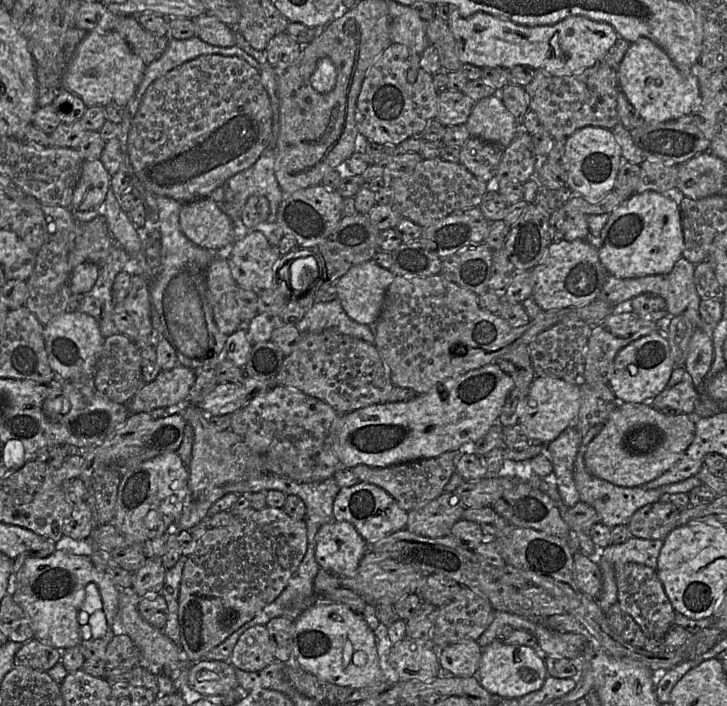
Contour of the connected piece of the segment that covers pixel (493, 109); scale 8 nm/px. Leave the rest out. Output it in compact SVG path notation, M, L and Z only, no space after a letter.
M500 93L476 101L465 123L472 137L507 147L519 129L512 114L505 107Z

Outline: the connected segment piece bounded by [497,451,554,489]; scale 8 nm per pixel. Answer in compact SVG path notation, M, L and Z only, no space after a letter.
M545 451L522 461L504 459L503 466L497 475L519 478L524 483L540 489L542 478L552 476L553 470L553 463Z

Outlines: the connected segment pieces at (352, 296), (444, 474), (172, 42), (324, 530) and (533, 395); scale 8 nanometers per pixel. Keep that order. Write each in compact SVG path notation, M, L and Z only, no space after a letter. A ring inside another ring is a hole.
M373 260L352 267L336 284L338 299L348 316L362 325L376 322L380 316L387 289L394 277L390 269L380 267Z
M453 450L433 458L418 459L383 468L357 465L351 470L360 482L381 487L408 512L423 507L444 492L451 475L456 471L456 462L461 455L459 451Z
M197 36L184 40L170 38L167 48L162 55L146 65L144 76L129 102L131 102L137 94L142 94L143 96L152 82L169 71L199 56L208 54L241 58L260 74L261 68L258 61L236 45L231 47L214 46L206 43Z
M349 522L323 525L315 540L315 558L320 568L340 578L354 577L368 552L368 544Z
M536 376L526 396L517 406L518 423L527 432L531 441L548 444L574 423L579 408L580 390L578 383L569 383L554 377Z

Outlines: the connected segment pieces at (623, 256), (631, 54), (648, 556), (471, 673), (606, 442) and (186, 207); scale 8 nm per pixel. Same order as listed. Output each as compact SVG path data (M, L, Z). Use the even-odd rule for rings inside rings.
M654 191L634 193L617 206L601 230L597 255L607 273L636 278L669 273L684 249L679 195Z
M639 38L630 45L616 72L620 92L644 122L664 122L695 114L701 105L699 82L692 70L680 69L664 50L647 38Z
M631 537L625 543L599 549L596 560L602 574L602 589L596 601L604 613L618 601L617 569L626 563L637 563L656 570L663 541Z
M462 640L439 650L442 672L459 678L477 677L482 649L476 641Z
M618 403L600 432L588 444L584 461L592 475L620 487L641 487L669 470L692 443L695 435L693 415L672 409L657 410L650 403ZM641 426L653 426L661 434L659 444L650 452L636 454L625 446L629 433Z
M208 197L183 203L180 226L191 242L207 249L226 251L238 238L230 217Z

